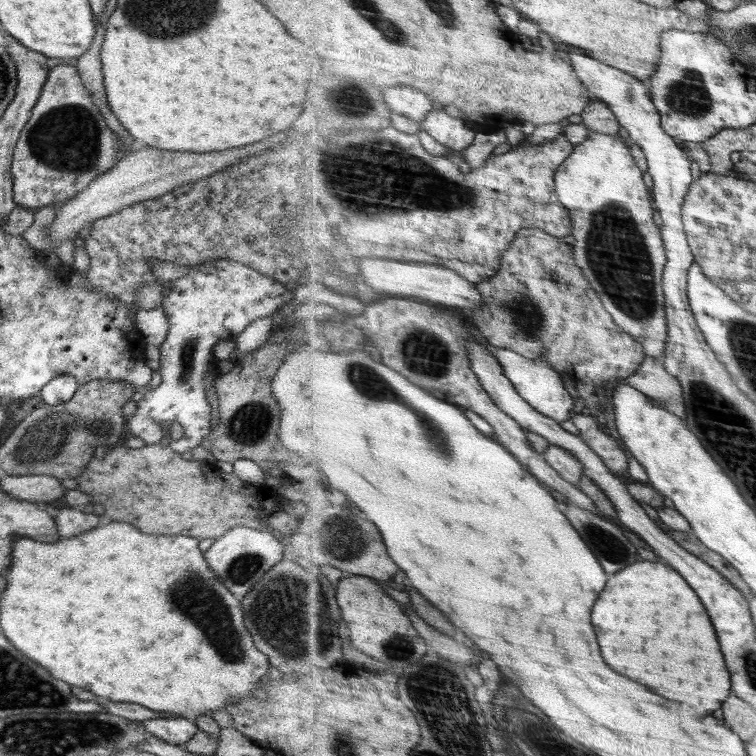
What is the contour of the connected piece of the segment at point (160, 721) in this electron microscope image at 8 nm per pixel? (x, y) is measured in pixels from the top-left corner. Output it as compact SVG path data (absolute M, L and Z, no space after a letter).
M178 716L145 720L140 723L150 734L157 736L160 740L180 746L188 742L199 729L194 721Z

